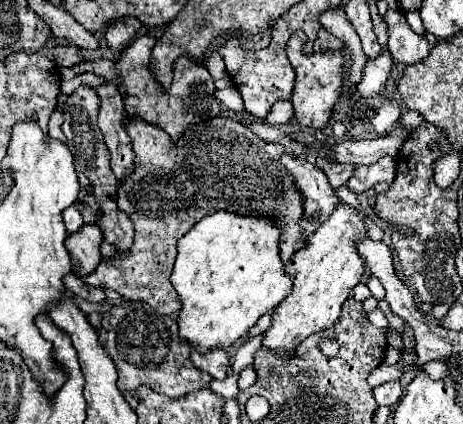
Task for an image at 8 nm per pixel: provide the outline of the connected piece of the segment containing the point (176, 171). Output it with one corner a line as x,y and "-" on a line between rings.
126,114
124,128
132,140
136,160
130,176
126,176
122,180
122,186
118,186
118,208
124,214
128,214
128,218
134,224
134,242
128,252
116,252
112,258
104,258
92,274
84,276
84,282
88,286
112,288
128,300
144,300
158,314
180,312
180,298
170,282
172,264
176,260
176,242
198,220
218,210
244,212
244,214
254,210
254,212
270,212
270,216
278,216
278,220
282,220
282,230
284,230
282,244
280,244
284,264
290,260
294,252
304,248
306,240
300,238
300,228
298,228
298,220
302,216
302,196
294,188
290,174
286,172
286,168
282,168
278,160
278,154
288,152
286,148
282,148
280,144
268,144
260,140
254,132
244,128
240,122
226,116
216,116
204,122
202,126
190,126
188,130
182,132
176,144
160,126
148,124
138,116

